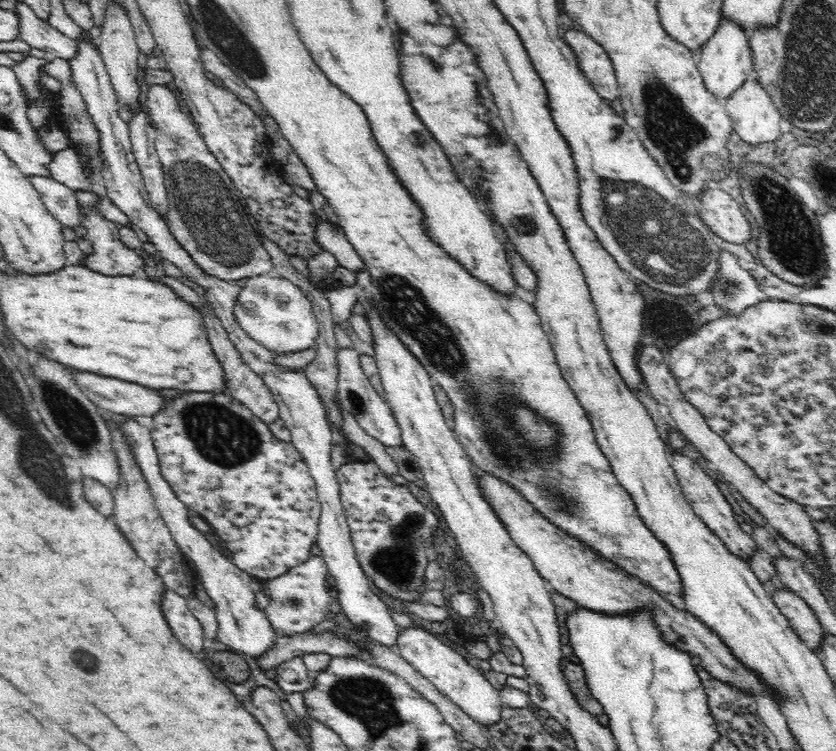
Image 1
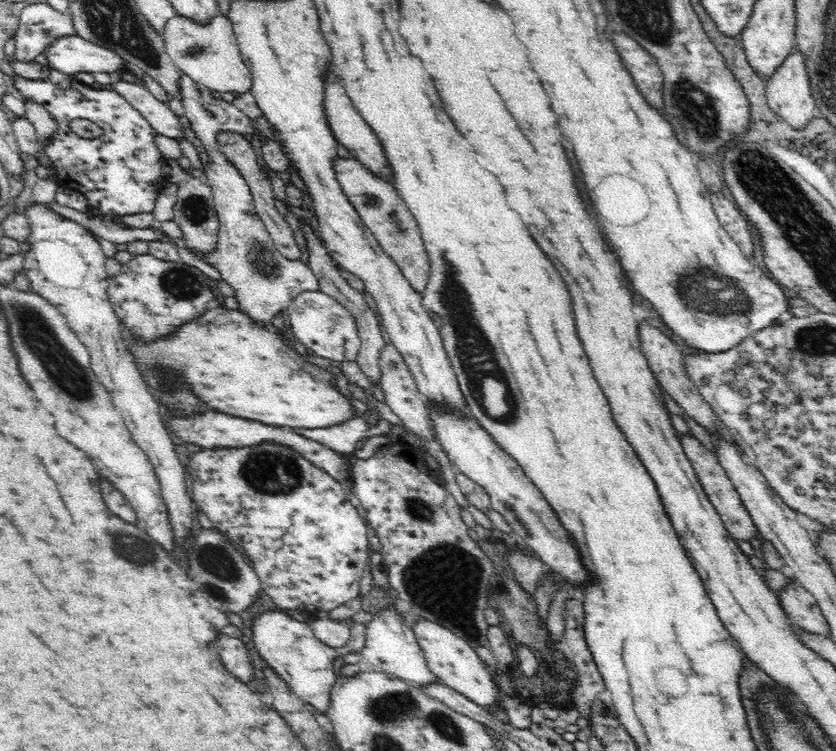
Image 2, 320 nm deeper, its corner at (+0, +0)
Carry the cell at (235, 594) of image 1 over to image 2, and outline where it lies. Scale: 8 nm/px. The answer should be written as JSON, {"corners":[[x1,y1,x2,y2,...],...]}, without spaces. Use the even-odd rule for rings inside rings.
{"corners":[[285,611,260,612,254,620,254,644,266,662,266,666,272,667,286,684,299,696,308,707,316,708,323,714,327,714,331,703,330,691,340,678,340,674,334,671,334,660,341,655,361,651,366,644,366,623,358,623,353,626,349,643,341,649,336,649,324,644,315,637,314,631,307,623,302,623,286,615]]}

